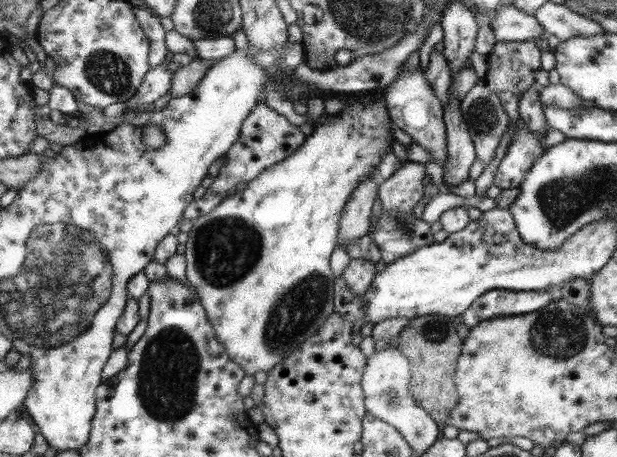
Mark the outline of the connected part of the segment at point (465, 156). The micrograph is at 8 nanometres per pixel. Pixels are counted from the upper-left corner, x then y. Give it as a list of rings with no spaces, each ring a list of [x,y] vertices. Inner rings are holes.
[[[451,98],[444,112],[447,126],[448,152],[450,153],[445,166],[448,188],[468,181],[469,167],[475,161],[474,145],[469,135],[466,121],[460,110],[460,101]]]

